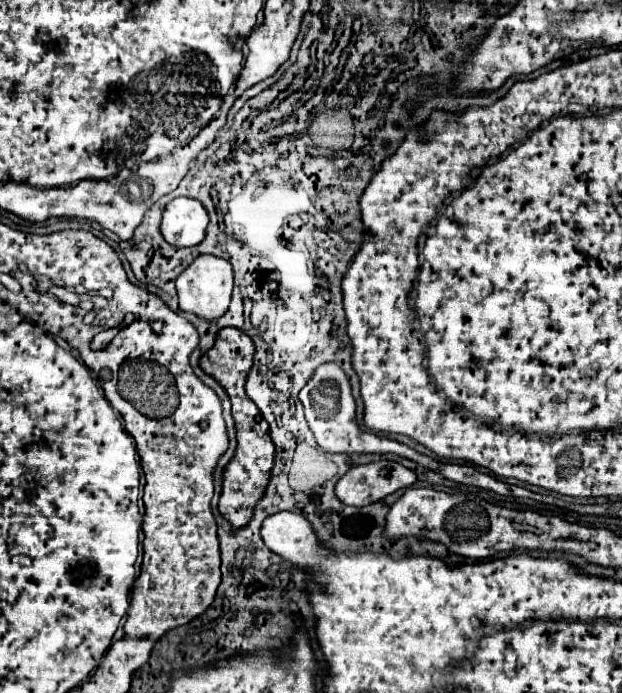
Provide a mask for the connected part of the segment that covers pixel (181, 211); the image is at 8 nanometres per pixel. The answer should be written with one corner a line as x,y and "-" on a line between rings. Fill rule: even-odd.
178,197
164,209
160,231
170,245
194,247
206,237
208,213
204,205
190,197

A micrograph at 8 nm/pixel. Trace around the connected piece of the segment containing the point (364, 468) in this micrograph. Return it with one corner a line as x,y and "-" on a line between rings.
396,461
358,465
352,467
344,477
340,477
340,481
336,483
336,497
344,505
364,507
368,503
384,499
398,489
412,487
414,481
414,471

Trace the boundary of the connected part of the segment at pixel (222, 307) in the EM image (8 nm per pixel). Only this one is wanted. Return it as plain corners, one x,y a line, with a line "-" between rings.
200,255
196,257
176,279
176,289
178,289
178,299
180,299
180,309
196,313
198,317
204,317
208,321
218,319
220,315
226,313
230,305
230,295
232,295
232,265
216,255

